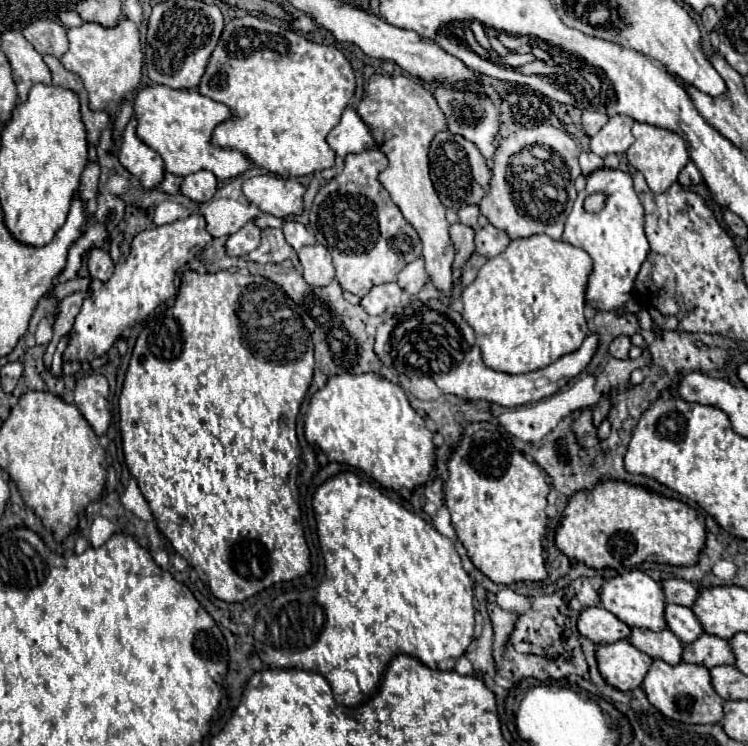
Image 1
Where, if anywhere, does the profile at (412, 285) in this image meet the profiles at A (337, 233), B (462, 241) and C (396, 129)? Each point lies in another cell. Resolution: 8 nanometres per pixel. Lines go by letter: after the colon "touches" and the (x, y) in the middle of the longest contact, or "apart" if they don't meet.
A: touches (405, 266)
B: apart
C: touches (425, 268)

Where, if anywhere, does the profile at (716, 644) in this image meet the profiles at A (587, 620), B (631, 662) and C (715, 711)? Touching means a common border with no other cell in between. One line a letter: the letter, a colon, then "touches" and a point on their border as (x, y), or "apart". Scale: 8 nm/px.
A: apart
B: apart
C: touches (696, 663)

